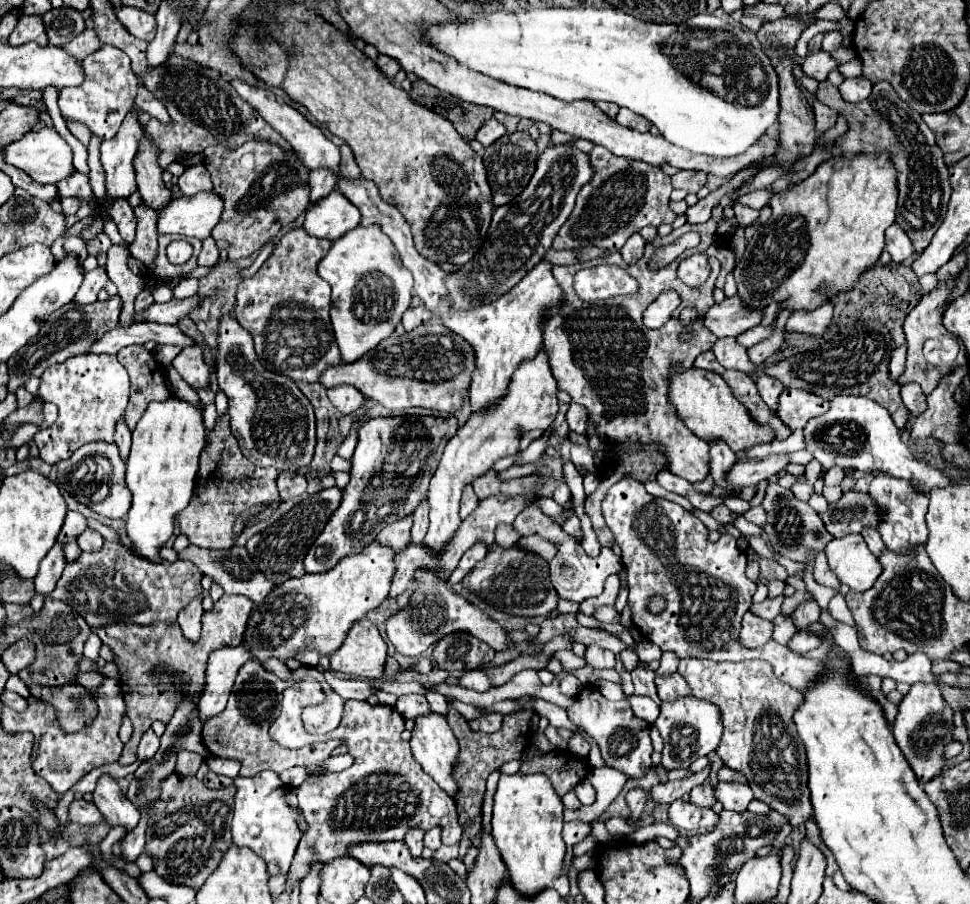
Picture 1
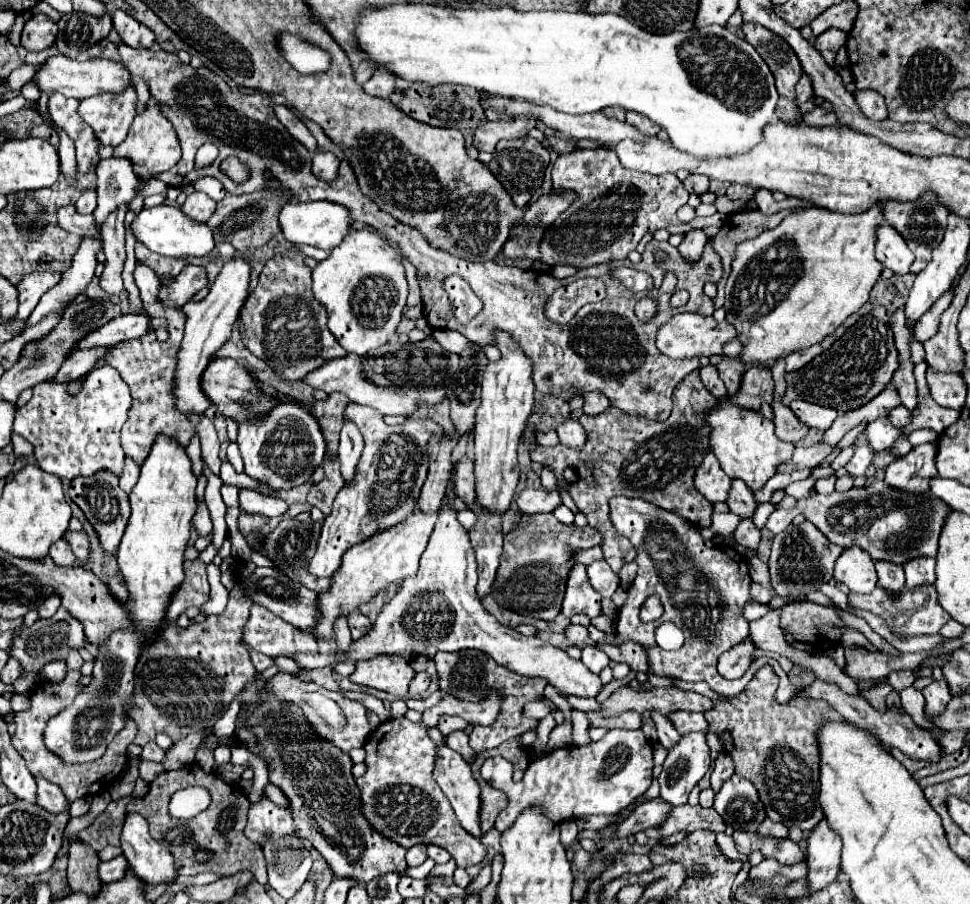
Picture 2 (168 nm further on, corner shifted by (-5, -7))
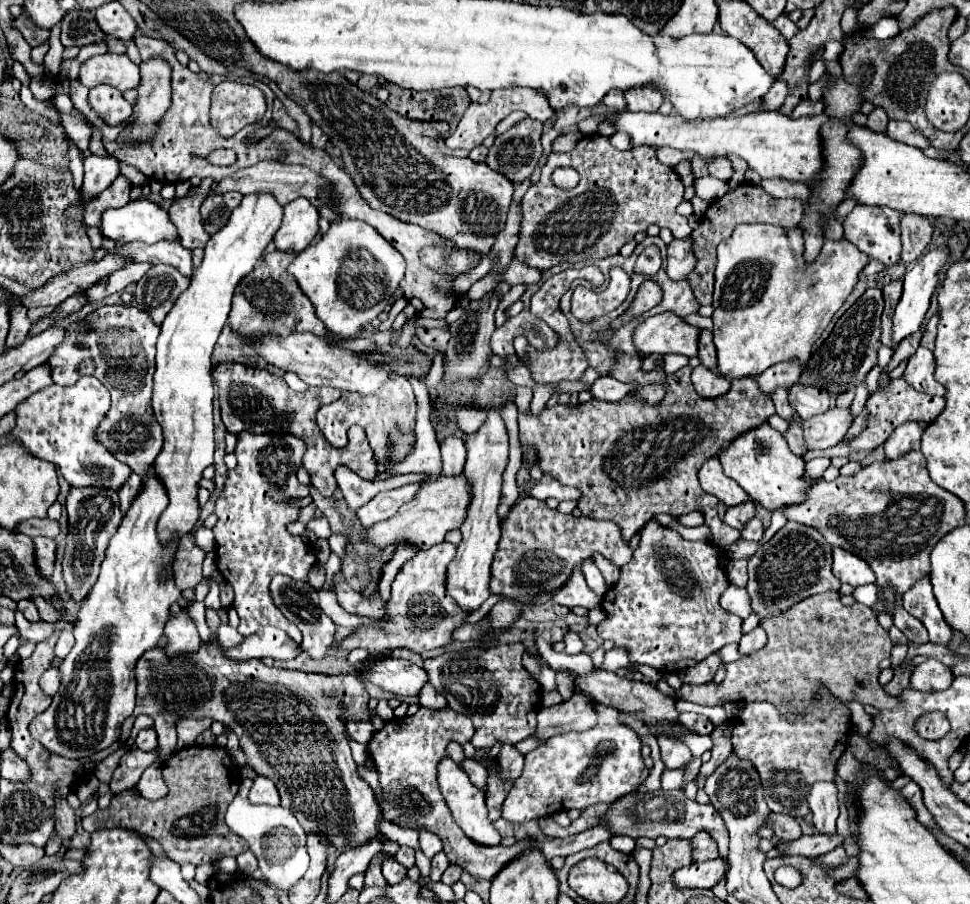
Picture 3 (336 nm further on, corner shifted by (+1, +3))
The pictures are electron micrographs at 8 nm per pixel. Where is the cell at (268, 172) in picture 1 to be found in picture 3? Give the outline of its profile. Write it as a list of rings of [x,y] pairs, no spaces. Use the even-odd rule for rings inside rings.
[[[224,193],[224,195],[210,195],[204,199],[202,207],[200,207],[200,215],[202,215],[202,223],[206,233],[216,233],[218,229],[222,229],[232,213],[234,207],[238,207],[238,201],[242,199],[240,193]]]

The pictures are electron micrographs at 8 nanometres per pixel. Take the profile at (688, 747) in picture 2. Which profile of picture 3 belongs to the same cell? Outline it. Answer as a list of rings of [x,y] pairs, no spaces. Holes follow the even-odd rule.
[[[664,769],[662,775],[662,789],[680,789],[684,779],[684,769]]]

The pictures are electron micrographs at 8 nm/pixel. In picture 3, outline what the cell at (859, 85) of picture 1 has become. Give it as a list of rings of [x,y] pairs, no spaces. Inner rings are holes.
[[[876,107],[876,109],[868,115],[866,127],[870,127],[872,131],[878,131],[878,133],[886,133],[886,125],[888,125],[888,115],[884,113],[884,109]]]

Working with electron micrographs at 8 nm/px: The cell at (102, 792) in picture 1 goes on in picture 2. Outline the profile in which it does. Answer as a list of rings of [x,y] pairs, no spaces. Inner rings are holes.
[[[128,813],[120,831],[120,847],[132,871],[146,883],[172,883],[174,859],[168,849],[152,839],[140,813]]]

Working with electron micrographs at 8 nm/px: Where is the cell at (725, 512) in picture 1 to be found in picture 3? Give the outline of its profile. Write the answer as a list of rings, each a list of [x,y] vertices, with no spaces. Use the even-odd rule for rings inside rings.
[[[752,519],[744,529],[742,529],[742,539],[748,539],[748,541],[760,541],[764,535],[764,527],[762,527],[762,521],[760,519]]]

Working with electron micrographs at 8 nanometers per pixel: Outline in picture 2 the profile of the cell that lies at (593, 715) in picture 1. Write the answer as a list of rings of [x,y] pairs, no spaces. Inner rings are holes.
[[[612,729],[606,733],[606,739],[588,747],[566,747],[546,753],[529,763],[520,783],[514,783],[505,760],[496,756],[482,765],[482,779],[502,789],[508,797],[508,807],[496,819],[498,831],[508,829],[518,813],[530,805],[542,805],[556,823],[582,815],[616,815],[650,787],[654,767],[652,743],[644,737],[642,729]]]

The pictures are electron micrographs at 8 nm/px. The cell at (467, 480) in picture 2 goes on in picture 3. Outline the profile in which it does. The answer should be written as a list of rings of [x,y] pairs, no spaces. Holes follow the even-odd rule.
[[[444,437],[440,443],[442,451],[442,473],[460,475],[466,463],[466,447],[460,437]]]

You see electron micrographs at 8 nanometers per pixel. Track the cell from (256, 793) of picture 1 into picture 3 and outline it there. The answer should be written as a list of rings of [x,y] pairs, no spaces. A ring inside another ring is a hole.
[[[258,775],[252,783],[252,789],[248,793],[250,803],[268,803],[268,805],[280,805],[280,795],[278,789],[274,787],[274,783],[270,779],[266,779],[264,775]]]

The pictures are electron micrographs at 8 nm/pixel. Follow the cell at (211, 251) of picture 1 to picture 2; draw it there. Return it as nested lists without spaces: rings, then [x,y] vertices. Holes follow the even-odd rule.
[[[186,265],[180,275],[176,275],[174,283],[170,287],[160,289],[160,299],[168,307],[182,307],[188,303],[196,291],[206,287],[208,275],[204,267],[198,265]]]

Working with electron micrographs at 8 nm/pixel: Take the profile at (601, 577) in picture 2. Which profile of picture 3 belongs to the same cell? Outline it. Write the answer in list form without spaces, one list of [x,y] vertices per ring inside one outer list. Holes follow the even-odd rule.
[[[588,559],[588,561],[582,563],[582,571],[584,571],[584,577],[586,577],[588,587],[590,587],[598,597],[604,597],[604,593],[608,591],[608,585],[604,583],[602,573],[598,571],[598,567],[594,565],[592,559]]]

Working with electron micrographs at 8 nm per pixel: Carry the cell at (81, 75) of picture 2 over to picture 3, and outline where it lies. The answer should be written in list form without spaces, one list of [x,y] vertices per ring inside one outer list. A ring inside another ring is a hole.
[[[114,53],[96,55],[96,57],[88,59],[86,63],[82,63],[80,81],[88,89],[106,83],[124,93],[128,89],[138,87],[138,83],[140,83],[138,65],[132,63],[128,59],[128,55],[114,55]]]

